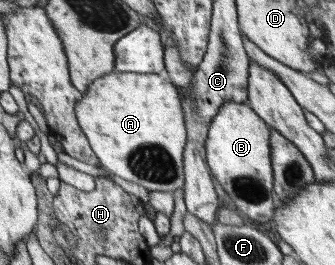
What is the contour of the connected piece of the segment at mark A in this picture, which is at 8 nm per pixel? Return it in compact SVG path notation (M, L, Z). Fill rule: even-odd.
M115 70L97 79L76 106L76 117L90 140L92 149L107 172L125 180L143 185L150 191L173 192L186 185L184 152L186 152L188 129L180 93L166 74L130 73Z

